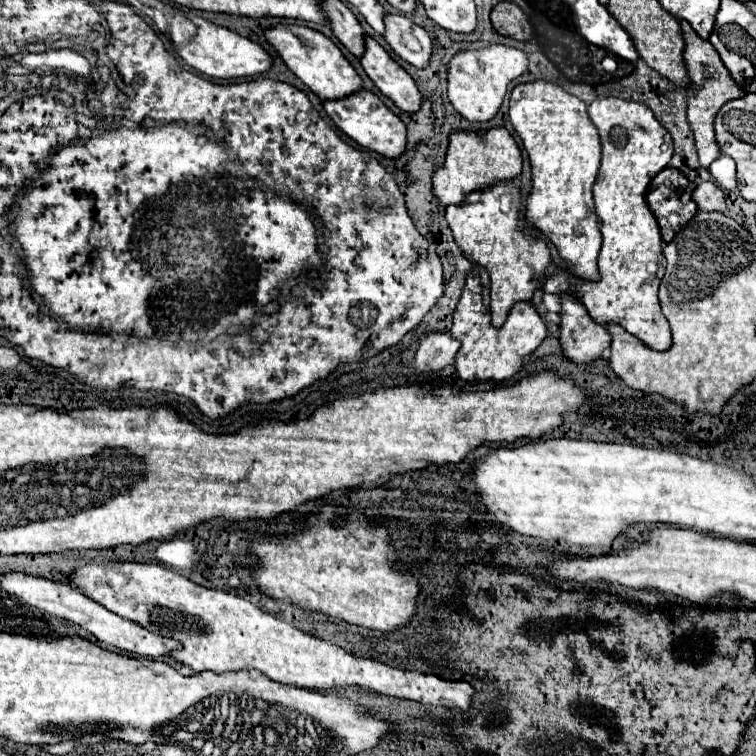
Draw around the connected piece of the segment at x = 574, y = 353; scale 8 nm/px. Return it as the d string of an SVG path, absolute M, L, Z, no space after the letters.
M559 294L561 300L561 348L563 354L577 362L585 364L603 354L611 338L603 324L597 324L585 310L585 306L571 298L571 294Z

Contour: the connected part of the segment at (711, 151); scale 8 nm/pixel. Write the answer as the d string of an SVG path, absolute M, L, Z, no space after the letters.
M681 20L681 30L683 30L683 38L685 38L685 68L687 68L687 74L689 74L689 86L687 86L687 120L689 120L689 126L693 130L693 136L695 136L695 146L697 146L697 154L699 154L699 166L701 168L709 168L709 164L713 160L717 160L721 156L719 152L719 146L713 138L713 120L715 120L715 114L719 112L719 108L733 100L733 98L739 98L743 96L745 92L735 84L733 78L729 78L729 72L727 68L723 66L717 50L703 38L699 38L695 34L695 30L689 26L689 22Z

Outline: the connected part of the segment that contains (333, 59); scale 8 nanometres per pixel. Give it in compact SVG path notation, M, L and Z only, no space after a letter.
M277 24L271 28L265 28L265 40L277 50L281 60L287 64L287 68L303 80L305 86L309 86L311 92L315 92L321 100L331 98L345 98L359 88L363 88L361 78L353 70L353 66L347 62L347 58L341 54L341 50L321 32L311 30L307 26L299 24Z

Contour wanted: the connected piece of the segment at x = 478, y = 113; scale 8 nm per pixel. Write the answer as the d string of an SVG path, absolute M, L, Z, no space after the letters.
M491 44L457 52L447 70L447 94L453 108L471 122L487 122L501 108L507 84L527 70L527 56L519 48Z

